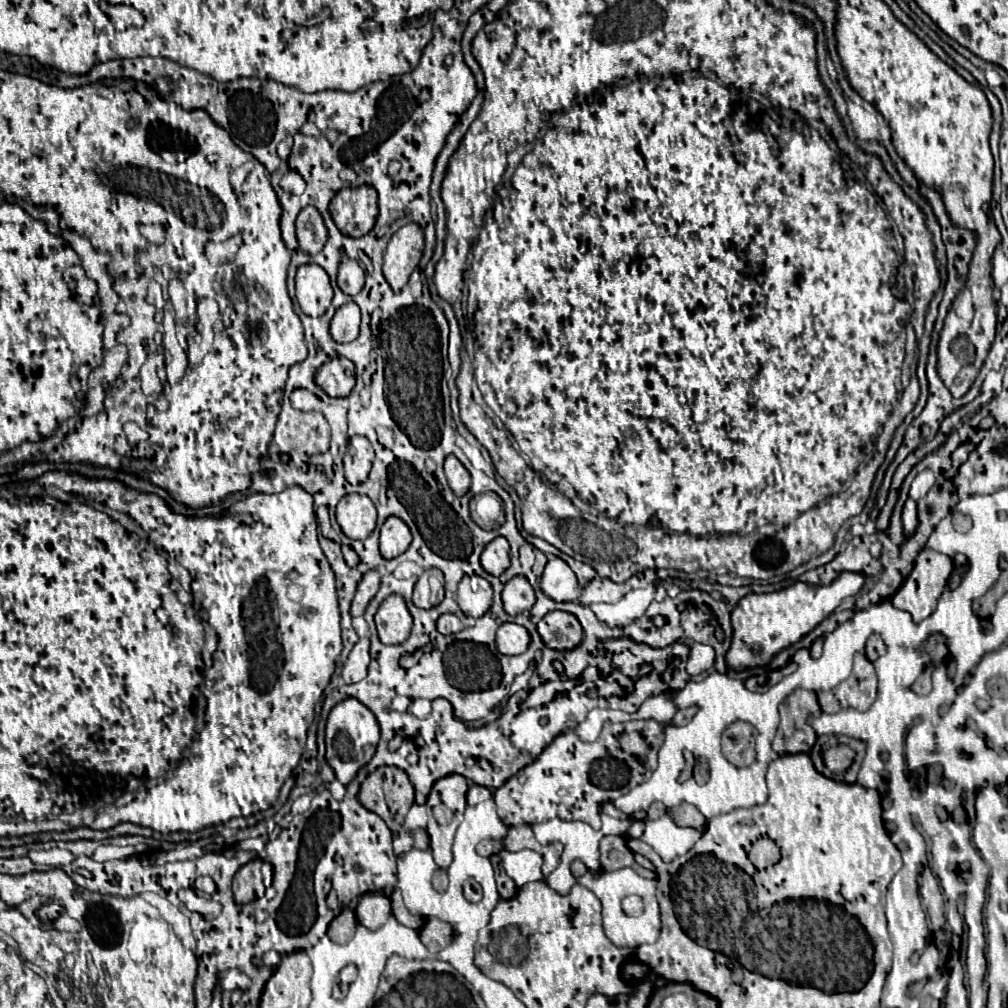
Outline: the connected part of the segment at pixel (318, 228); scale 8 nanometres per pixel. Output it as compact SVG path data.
M306 206L300 210L296 218L296 236L298 236L298 248L306 254L318 254L324 248L328 232L320 212L314 206Z

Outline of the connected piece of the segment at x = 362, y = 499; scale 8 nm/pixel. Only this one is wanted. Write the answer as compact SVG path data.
M346 494L336 506L336 520L348 538L364 540L376 526L376 508L364 494Z

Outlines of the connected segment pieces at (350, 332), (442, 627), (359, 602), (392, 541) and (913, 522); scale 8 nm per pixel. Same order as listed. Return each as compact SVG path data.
M354 302L340 306L334 318L330 320L330 334L340 344L356 340L358 328L360 328L360 308Z
M442 614L442 616L438 618L438 632L440 632L440 634L456 634L456 632L460 632L462 628L464 628L464 624L462 624L460 618L454 616L454 614Z
M368 570L362 576L362 580L358 584L358 590L354 594L354 600L352 600L352 606L350 606L352 618L364 614L368 602L374 598L374 594L378 592L378 588L380 588L380 574L376 570Z
M388 518L380 528L380 554L386 560L400 556L412 542L408 526L400 518Z
M908 498L902 510L902 524L904 524L904 536L910 538L918 526L917 502Z

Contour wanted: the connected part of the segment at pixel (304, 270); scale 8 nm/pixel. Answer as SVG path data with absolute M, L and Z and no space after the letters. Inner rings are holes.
M304 264L296 272L296 300L304 314L316 318L326 312L332 302L332 286L328 274L316 264Z

